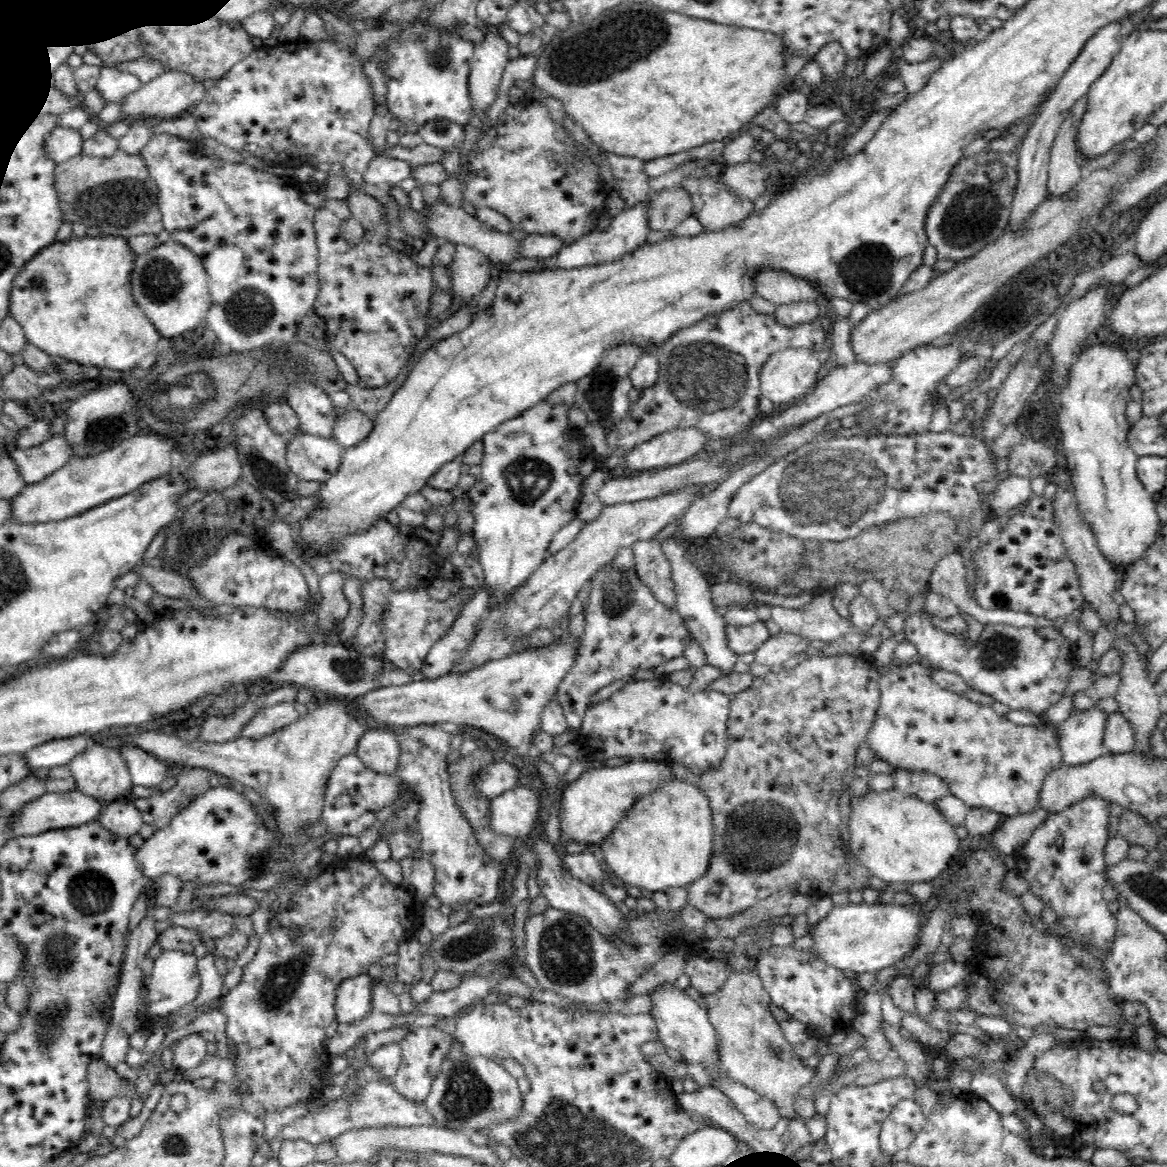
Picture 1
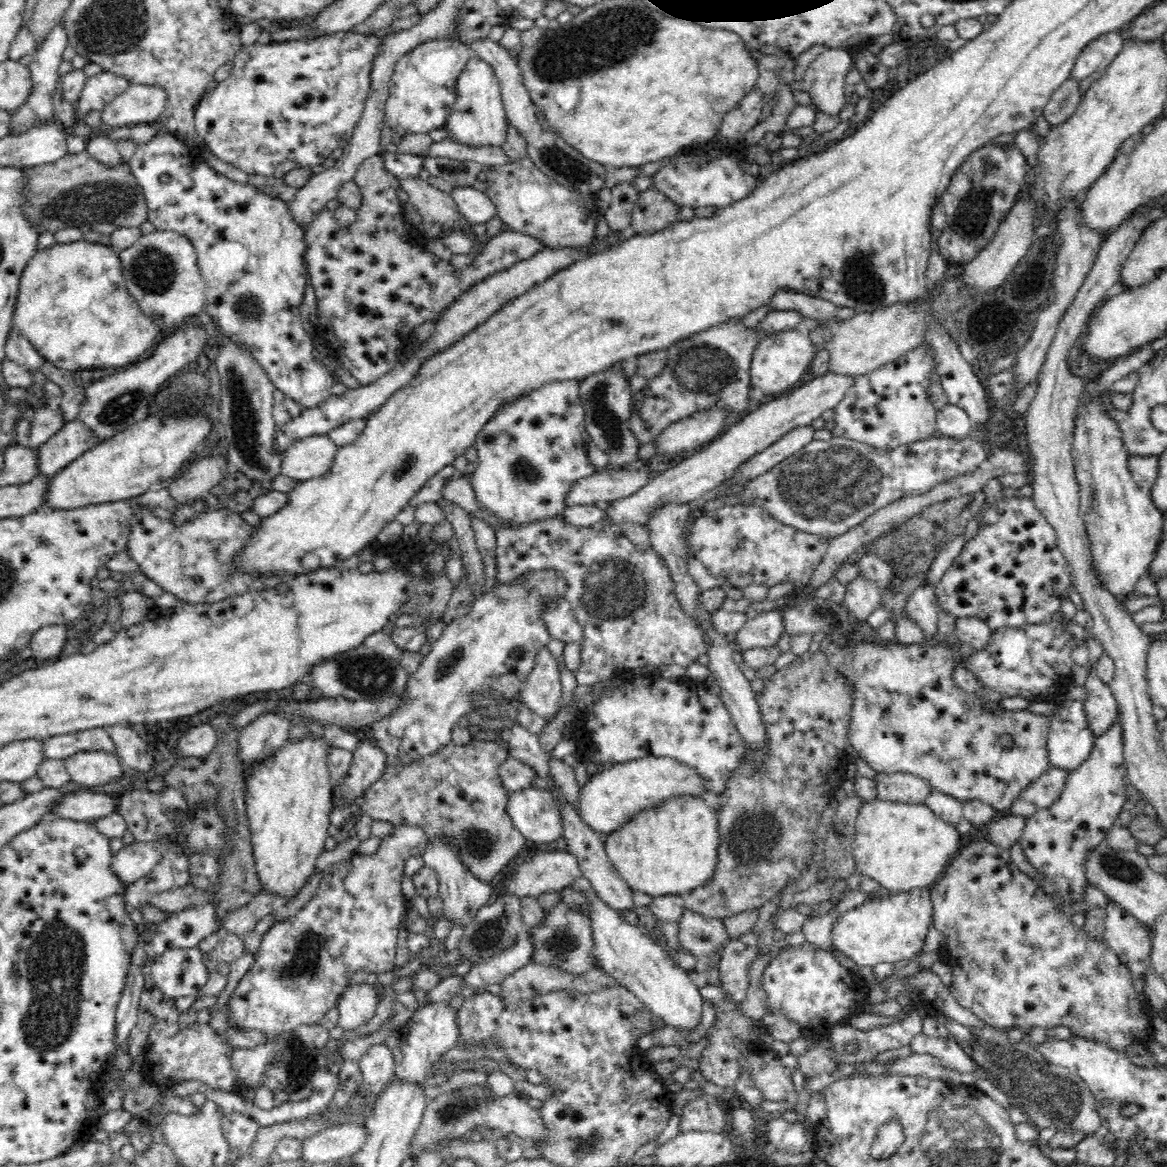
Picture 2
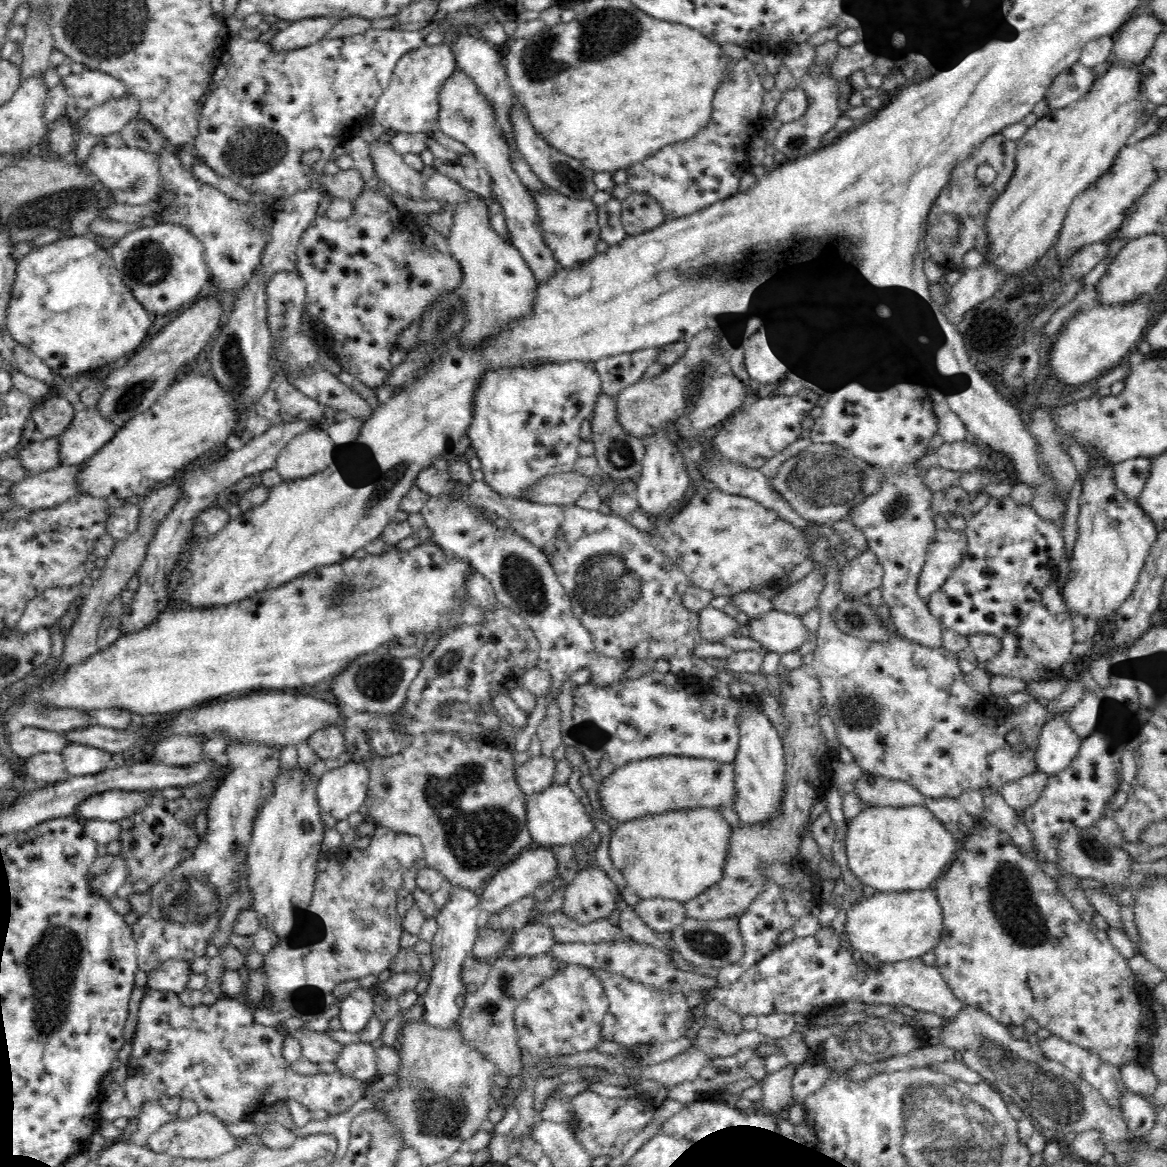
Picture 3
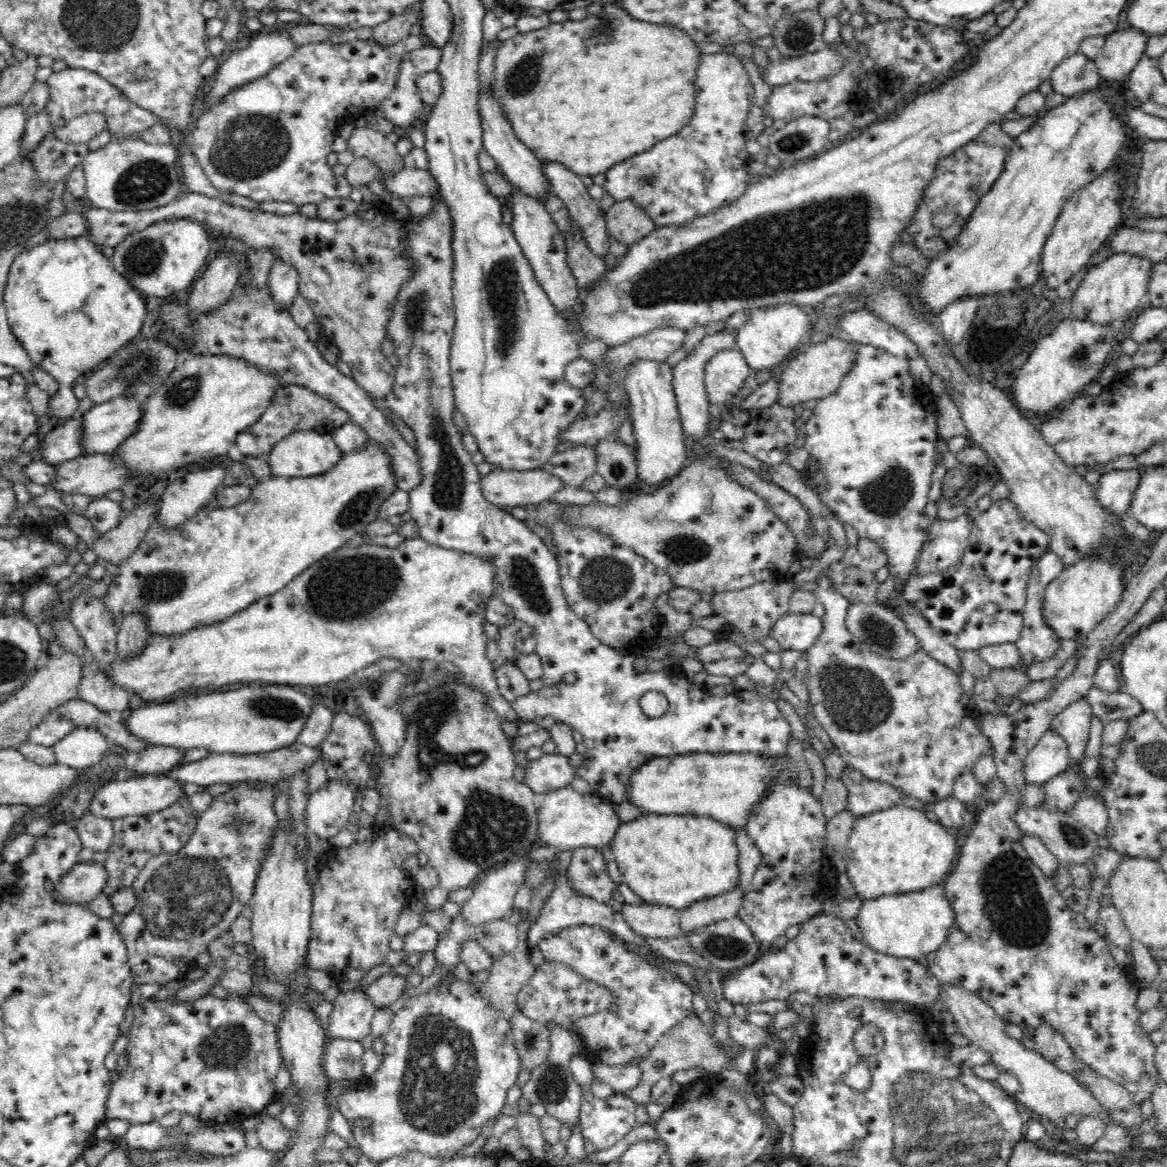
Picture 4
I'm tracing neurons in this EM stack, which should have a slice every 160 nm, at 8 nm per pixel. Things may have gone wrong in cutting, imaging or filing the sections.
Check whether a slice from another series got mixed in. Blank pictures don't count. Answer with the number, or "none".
none

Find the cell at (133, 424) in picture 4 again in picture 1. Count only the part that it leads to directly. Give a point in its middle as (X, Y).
(36, 464)

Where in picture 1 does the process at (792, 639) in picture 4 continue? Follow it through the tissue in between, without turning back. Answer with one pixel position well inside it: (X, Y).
(743, 640)

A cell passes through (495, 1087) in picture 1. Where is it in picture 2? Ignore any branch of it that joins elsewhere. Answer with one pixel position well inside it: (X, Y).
(452, 1116)

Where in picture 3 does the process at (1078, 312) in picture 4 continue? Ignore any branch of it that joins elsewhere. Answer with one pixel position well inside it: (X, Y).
(1140, 267)

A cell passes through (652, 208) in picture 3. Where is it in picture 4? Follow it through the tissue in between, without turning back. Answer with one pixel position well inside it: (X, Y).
(627, 222)

